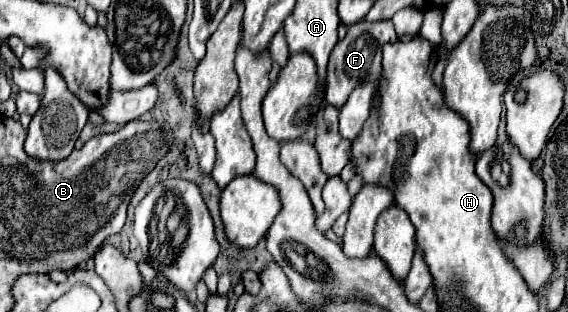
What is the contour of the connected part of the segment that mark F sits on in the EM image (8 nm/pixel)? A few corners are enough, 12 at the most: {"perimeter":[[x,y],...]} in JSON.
{"perimeter":[[391,21],[351,25],[331,53],[325,101],[341,109],[381,75]]}

